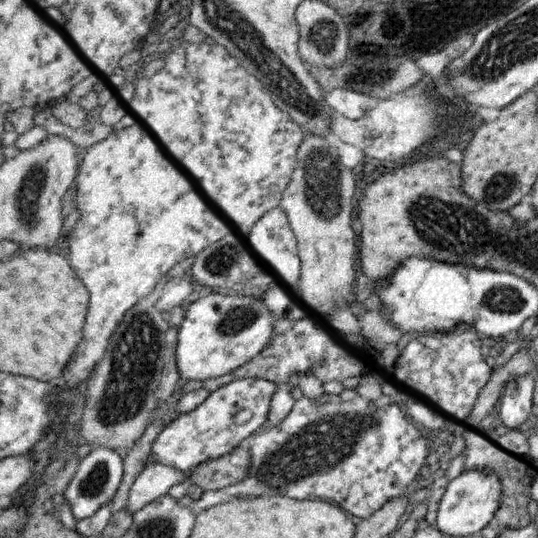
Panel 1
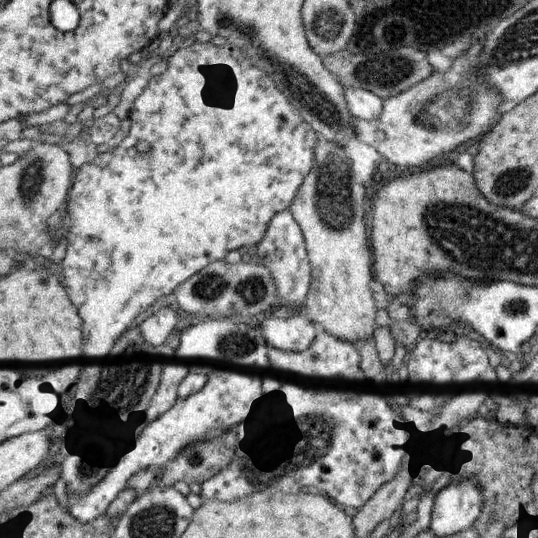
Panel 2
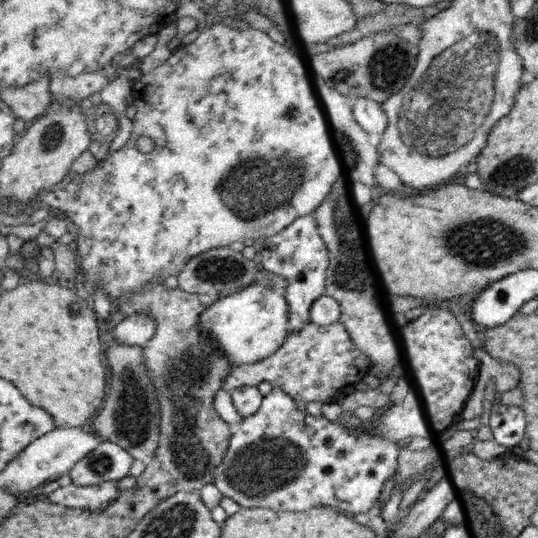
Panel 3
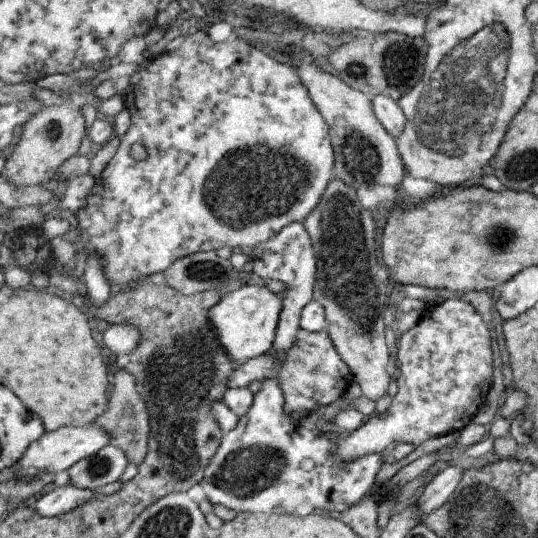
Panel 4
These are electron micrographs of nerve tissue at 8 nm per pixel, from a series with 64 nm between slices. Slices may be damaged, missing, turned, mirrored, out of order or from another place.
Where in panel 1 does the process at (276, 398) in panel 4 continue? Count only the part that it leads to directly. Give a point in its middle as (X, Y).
(362, 456)

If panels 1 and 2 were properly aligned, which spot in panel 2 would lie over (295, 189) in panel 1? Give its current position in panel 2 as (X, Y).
(304, 186)

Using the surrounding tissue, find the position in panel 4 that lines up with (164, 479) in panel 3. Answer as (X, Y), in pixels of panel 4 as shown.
(156, 482)

